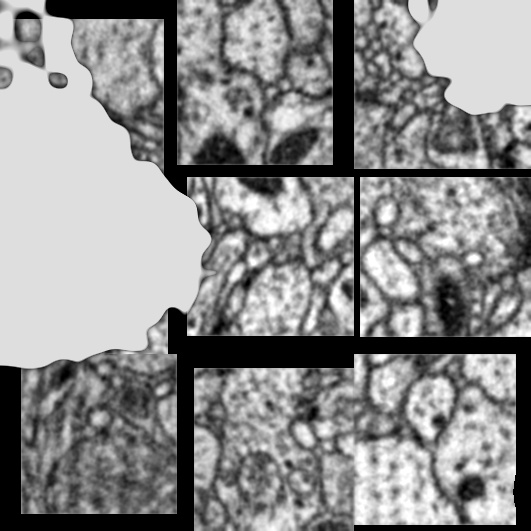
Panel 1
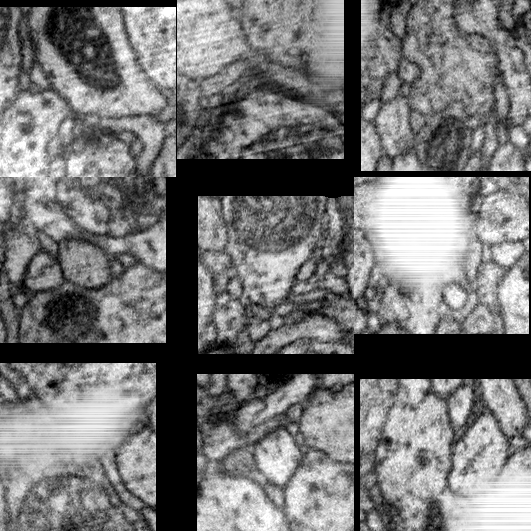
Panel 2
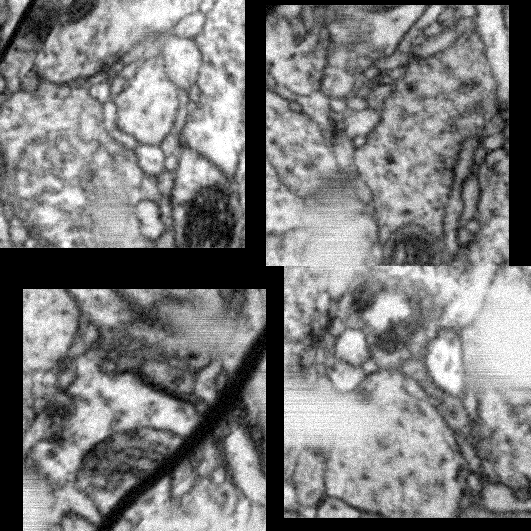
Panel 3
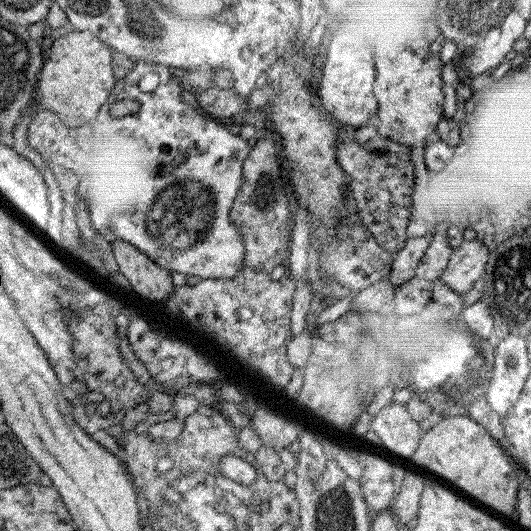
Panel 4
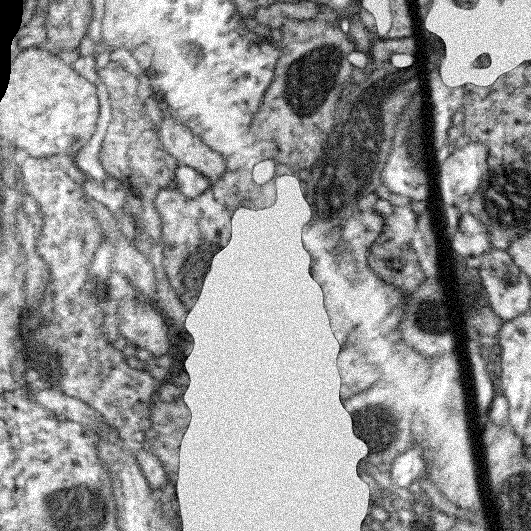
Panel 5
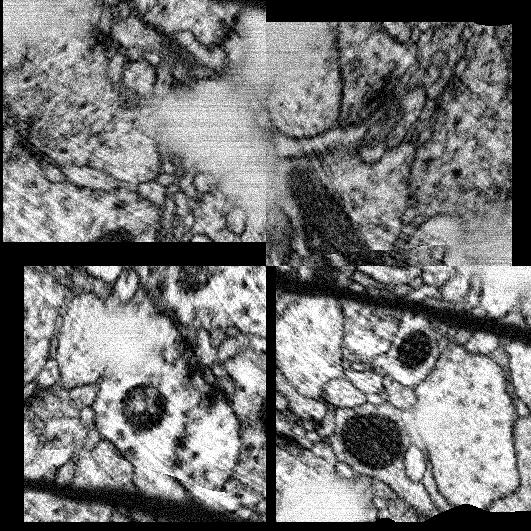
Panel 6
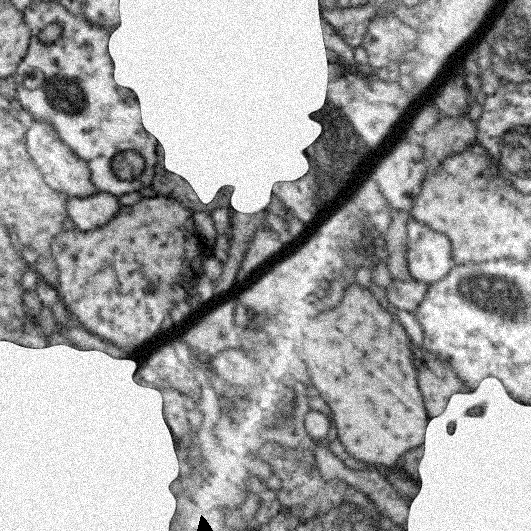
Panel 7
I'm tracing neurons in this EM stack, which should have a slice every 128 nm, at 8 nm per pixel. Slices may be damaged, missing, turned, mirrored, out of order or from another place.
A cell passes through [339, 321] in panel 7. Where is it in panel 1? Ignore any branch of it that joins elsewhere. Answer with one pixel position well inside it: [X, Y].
[384, 504]

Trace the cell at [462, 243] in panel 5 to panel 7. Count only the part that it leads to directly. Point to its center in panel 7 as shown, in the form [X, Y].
[400, 166]

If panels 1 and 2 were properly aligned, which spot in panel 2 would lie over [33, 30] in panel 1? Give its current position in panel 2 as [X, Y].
[240, 5]

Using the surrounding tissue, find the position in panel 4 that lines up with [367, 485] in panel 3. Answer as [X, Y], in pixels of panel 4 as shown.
[461, 517]

